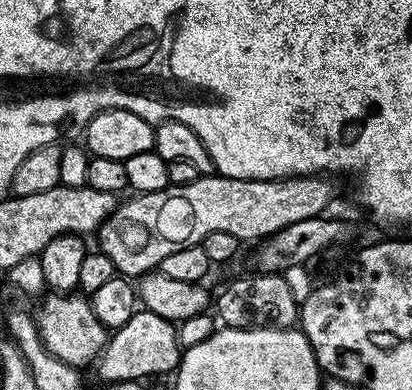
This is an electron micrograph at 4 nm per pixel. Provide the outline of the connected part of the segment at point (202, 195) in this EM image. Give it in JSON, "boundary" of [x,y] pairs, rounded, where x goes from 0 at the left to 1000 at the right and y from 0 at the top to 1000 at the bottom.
{"boundary":[[[517,444],[451,474],[413,474],[383,495],[330,495],[289,523],[243,579],[240,641],[277,669],[301,710],[347,710],[376,697],[413,649],[493,626],[510,597],[568,597],[587,618],[638,618],[714,567],[774,562],[806,521],[803,456],[701,449],[694,459],[570,459]]]}

